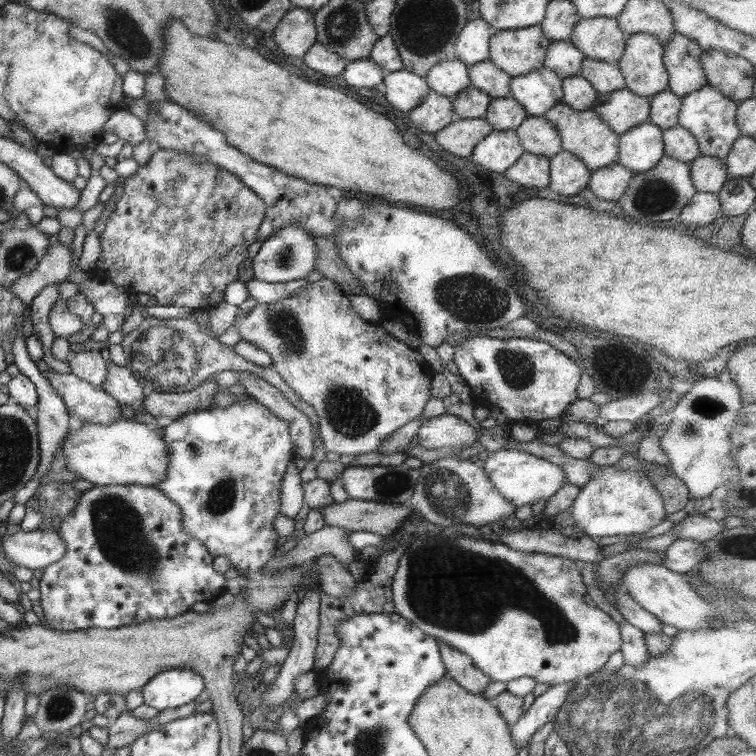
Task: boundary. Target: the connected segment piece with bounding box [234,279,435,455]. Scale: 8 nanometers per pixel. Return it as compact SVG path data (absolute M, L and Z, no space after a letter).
M326 279L311 282L311 284L299 287L291 296L279 299L277 302L268 302L265 304L257 303L246 313L239 313L234 318L234 327L240 340L251 343L265 354L269 355L270 364L278 372L283 382L315 411L318 422L319 436L323 442L326 452L337 452L337 454L363 454L378 450L378 446L388 438L388 436L401 426L411 422L411 420L421 418L425 402L432 396L430 395L431 377L435 374L429 365L422 359L416 349L405 345L401 341L389 335L383 327L374 323L364 321L356 312L353 312L348 297L346 297L340 288L337 288L335 282Z

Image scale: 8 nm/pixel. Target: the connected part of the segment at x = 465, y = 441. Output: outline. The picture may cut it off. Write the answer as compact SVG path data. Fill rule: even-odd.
M449 414L422 419L416 438L423 448L469 447L476 440L476 430L469 424Z

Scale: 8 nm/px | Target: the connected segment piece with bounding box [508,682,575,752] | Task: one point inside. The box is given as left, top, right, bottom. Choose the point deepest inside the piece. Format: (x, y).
(542, 710)

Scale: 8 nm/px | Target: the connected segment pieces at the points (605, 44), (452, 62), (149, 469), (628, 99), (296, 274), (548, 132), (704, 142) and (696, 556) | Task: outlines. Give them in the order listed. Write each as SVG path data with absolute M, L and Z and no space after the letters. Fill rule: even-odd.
M597 17L579 19L569 41L585 59L616 64L626 39L616 18Z
M457 58L439 61L424 75L424 81L434 93L453 98L470 86L467 71L467 65Z
M119 418L108 425L73 422L60 448L64 456L65 470L74 472L81 480L93 485L140 484L153 487L165 476L167 462L166 446L160 435L160 432L151 431L147 424L137 423L135 419Z
M625 87L610 93L598 93L591 109L595 111L601 121L605 122L609 126L609 129L619 137L632 127L637 127L640 123L646 123L648 121L649 101L650 99L648 97L640 97L639 95L633 94Z
M288 223L287 226L264 239L258 253L250 260L253 278L267 284L306 278L315 270L315 251L315 243L311 235L303 232L300 226Z
M528 115L514 134L525 153L549 159L562 150L559 134L542 116Z
M706 84L699 90L680 97L677 125L687 130L691 137L695 138L700 155L724 160L731 150L731 145L740 136L736 124L737 103Z
M676 538L663 553L663 566L671 572L685 574L698 569L699 561L704 557L704 548L701 542Z

